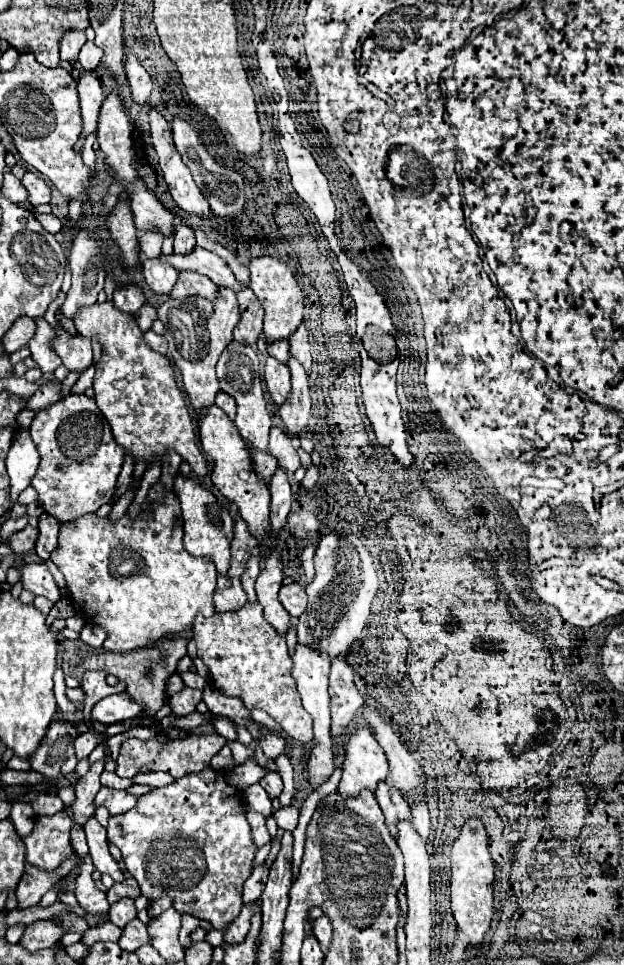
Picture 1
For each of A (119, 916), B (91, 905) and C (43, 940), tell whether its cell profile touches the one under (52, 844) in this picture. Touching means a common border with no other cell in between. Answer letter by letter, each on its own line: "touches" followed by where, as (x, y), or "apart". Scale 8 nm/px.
A: apart
B: touches (77, 875)
C: apart

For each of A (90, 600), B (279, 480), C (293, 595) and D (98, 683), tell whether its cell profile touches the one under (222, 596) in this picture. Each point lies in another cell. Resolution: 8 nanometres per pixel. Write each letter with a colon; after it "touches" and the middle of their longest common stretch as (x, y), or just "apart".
A: touches (213, 593)
B: apart
C: apart
D: apart

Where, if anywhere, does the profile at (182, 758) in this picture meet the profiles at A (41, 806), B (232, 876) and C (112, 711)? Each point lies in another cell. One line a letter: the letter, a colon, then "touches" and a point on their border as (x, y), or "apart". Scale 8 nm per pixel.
A: apart
B: touches (193, 771)
C: apart

